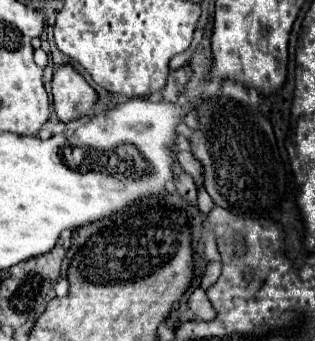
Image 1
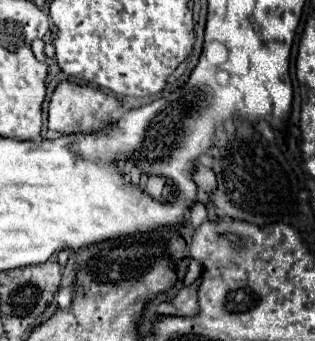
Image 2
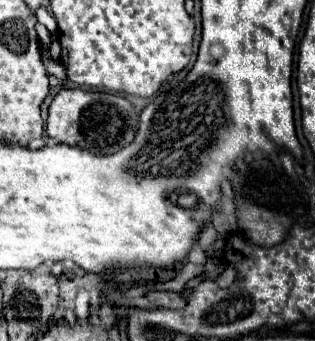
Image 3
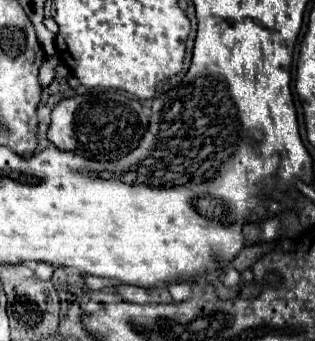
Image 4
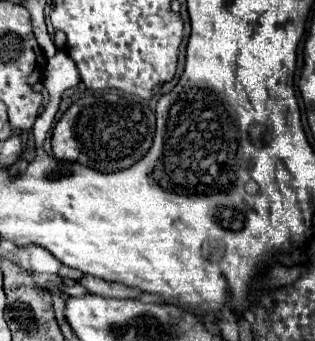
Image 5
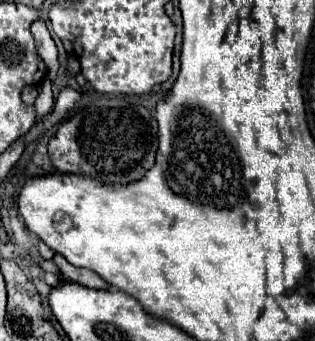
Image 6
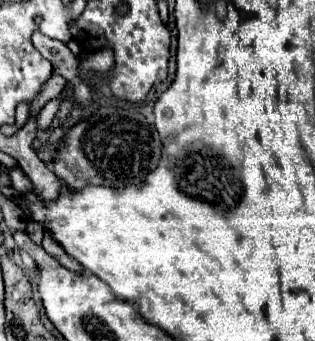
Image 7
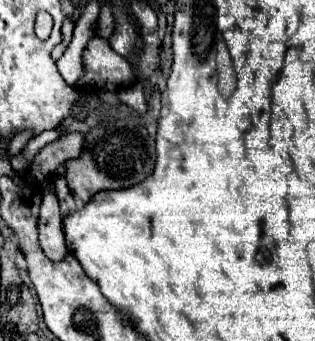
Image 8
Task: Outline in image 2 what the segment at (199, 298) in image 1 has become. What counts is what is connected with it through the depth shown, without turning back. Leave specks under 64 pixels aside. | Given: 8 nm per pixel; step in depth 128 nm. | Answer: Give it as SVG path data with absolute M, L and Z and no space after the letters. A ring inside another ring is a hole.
M198 280L190 286L184 286L172 300L172 304L182 312L182 316L198 314Z

